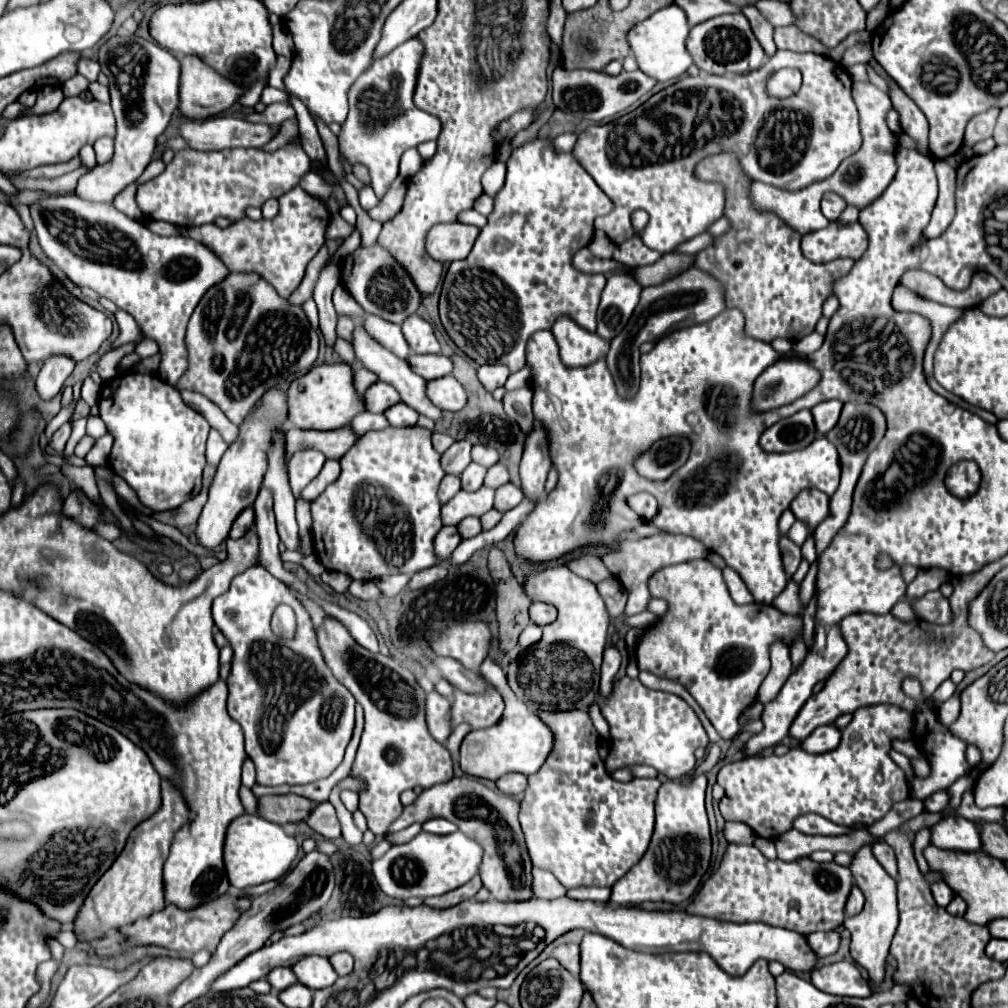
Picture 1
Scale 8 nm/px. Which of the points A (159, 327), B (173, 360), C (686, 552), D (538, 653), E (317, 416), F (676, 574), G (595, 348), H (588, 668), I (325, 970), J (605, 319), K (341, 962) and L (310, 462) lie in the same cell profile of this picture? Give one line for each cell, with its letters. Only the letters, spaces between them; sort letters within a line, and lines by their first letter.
A B
C
D H
E
F
G
I
J
K
L

